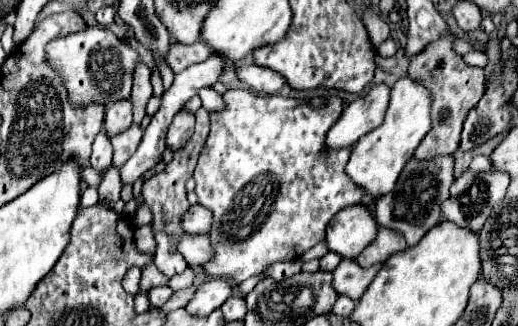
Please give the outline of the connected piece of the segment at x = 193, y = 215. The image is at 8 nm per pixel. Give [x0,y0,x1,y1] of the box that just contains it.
[183,205,213,235]

